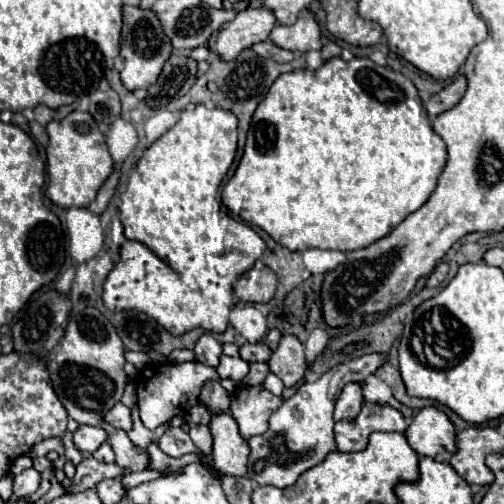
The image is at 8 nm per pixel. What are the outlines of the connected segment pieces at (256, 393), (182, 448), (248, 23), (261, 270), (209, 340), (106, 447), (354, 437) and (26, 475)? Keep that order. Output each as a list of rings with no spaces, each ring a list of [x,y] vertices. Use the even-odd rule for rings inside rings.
[[[263,385],[241,387],[231,397],[231,415],[239,425],[243,439],[261,435],[267,429],[267,421],[273,411],[281,407],[283,399],[275,397]]]
[[[169,427],[163,433],[163,437],[159,439],[159,447],[161,447],[163,453],[167,453],[171,457],[181,457],[185,453],[195,451],[195,445],[193,445],[191,437],[179,427]]]
[[[245,9],[209,37],[207,49],[219,55],[221,61],[233,61],[243,49],[265,41],[273,27],[275,21],[269,9]]]
[[[261,263],[243,273],[235,283],[235,295],[247,303],[267,303],[273,299],[275,289],[277,289],[277,275]]]
[[[209,333],[201,335],[197,345],[195,345],[195,355],[197,361],[209,367],[217,367],[219,365],[219,357],[221,357],[221,343],[217,343]]]
[[[105,441],[105,443],[93,453],[93,457],[95,457],[97,461],[103,461],[103,463],[113,463],[113,461],[115,461],[115,453],[113,453],[109,441]]]
[[[365,403],[353,421],[347,419],[347,421],[339,421],[335,425],[337,451],[353,453],[353,451],[365,449],[369,435],[373,431],[399,431],[399,433],[403,433],[405,429],[407,429],[407,421],[397,409],[393,409],[389,405]]]
[[[33,467],[31,469],[25,469],[23,473],[19,473],[15,479],[13,479],[13,495],[23,499],[23,497],[29,497],[33,495],[41,485],[41,475],[39,471],[35,471]]]

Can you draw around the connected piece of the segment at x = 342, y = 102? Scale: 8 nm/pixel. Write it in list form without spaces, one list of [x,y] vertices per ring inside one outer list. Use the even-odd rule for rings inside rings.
[[[333,57],[333,59],[325,61],[323,67],[319,67],[317,71],[301,69],[301,71],[283,73],[269,87],[269,93],[265,95],[265,99],[261,101],[261,105],[257,105],[257,111],[253,113],[253,125],[247,133],[245,153],[243,153],[233,177],[225,183],[223,193],[221,193],[221,201],[233,215],[241,217],[245,223],[261,227],[279,245],[283,245],[291,251],[303,251],[305,269],[313,275],[319,275],[319,273],[329,273],[337,265],[341,265],[341,261],[345,261],[343,253],[369,247],[371,243],[387,237],[393,227],[397,227],[407,215],[417,211],[429,199],[429,195],[435,191],[437,179],[439,179],[445,163],[447,163],[445,143],[441,141],[441,137],[437,137],[437,133],[433,133],[431,121],[421,105],[417,89],[405,75],[393,71],[391,67],[379,67],[367,57],[353,57],[351,61],[343,61],[341,57]]]

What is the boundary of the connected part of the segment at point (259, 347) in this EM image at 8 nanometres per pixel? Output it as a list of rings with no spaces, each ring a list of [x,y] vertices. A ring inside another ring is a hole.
[[[265,341],[245,343],[245,345],[239,349],[239,355],[241,355],[241,359],[247,361],[247,363],[255,363],[255,361],[267,363],[269,357],[271,357],[271,349],[265,345]]]

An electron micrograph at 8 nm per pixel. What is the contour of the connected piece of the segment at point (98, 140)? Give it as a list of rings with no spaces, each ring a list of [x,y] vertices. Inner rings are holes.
[[[73,111],[61,121],[51,121],[47,125],[47,133],[49,145],[45,153],[49,183],[45,195],[51,199],[53,205],[59,205],[63,209],[87,207],[113,171],[113,159],[107,151],[105,135],[99,131],[93,117],[83,111]]]

